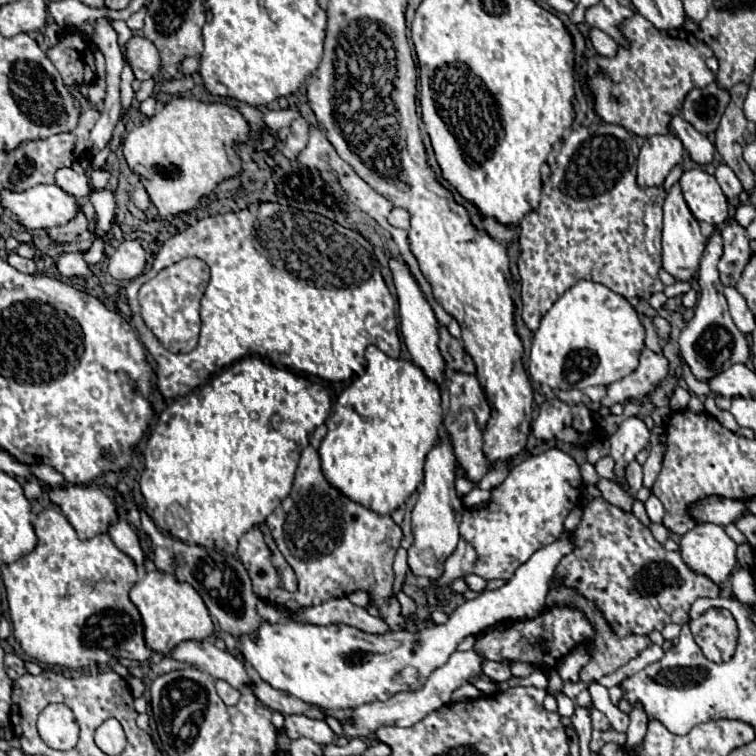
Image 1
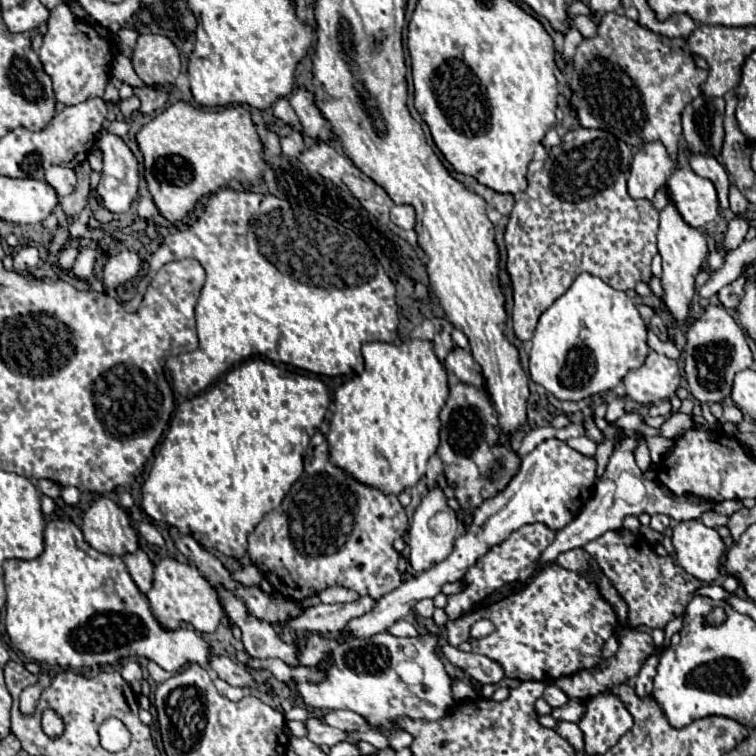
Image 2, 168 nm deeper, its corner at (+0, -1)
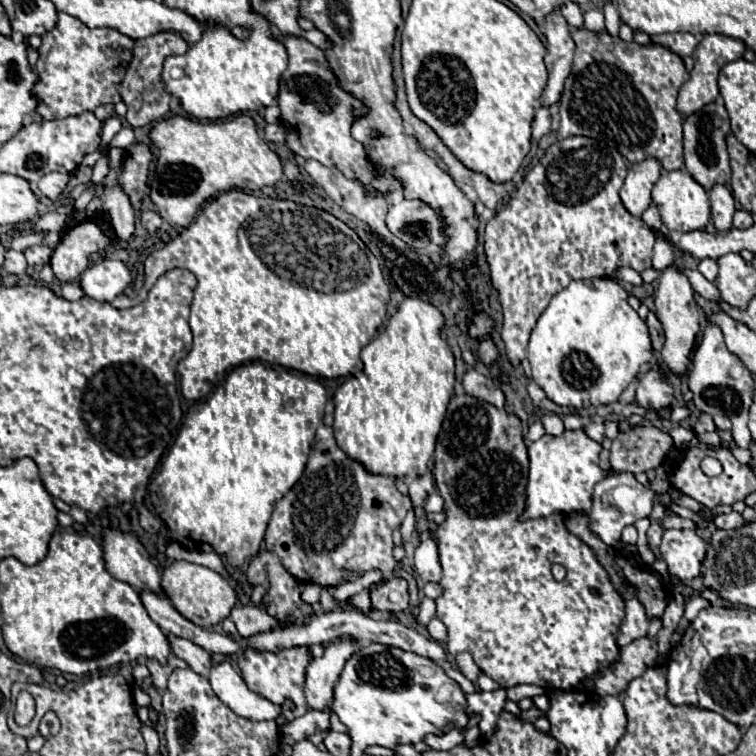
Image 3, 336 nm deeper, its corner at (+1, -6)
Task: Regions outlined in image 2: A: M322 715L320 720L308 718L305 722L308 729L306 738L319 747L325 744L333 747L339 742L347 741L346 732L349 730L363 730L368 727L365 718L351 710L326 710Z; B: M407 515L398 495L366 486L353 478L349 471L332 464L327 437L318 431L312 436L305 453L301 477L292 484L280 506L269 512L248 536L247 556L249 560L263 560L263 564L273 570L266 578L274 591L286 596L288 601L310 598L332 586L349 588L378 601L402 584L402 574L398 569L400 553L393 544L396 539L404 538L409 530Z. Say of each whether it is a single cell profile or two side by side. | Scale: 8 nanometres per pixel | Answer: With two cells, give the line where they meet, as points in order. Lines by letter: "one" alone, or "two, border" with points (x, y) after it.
A: two, border (319, 720), (332, 726), (345, 732)
B: one

